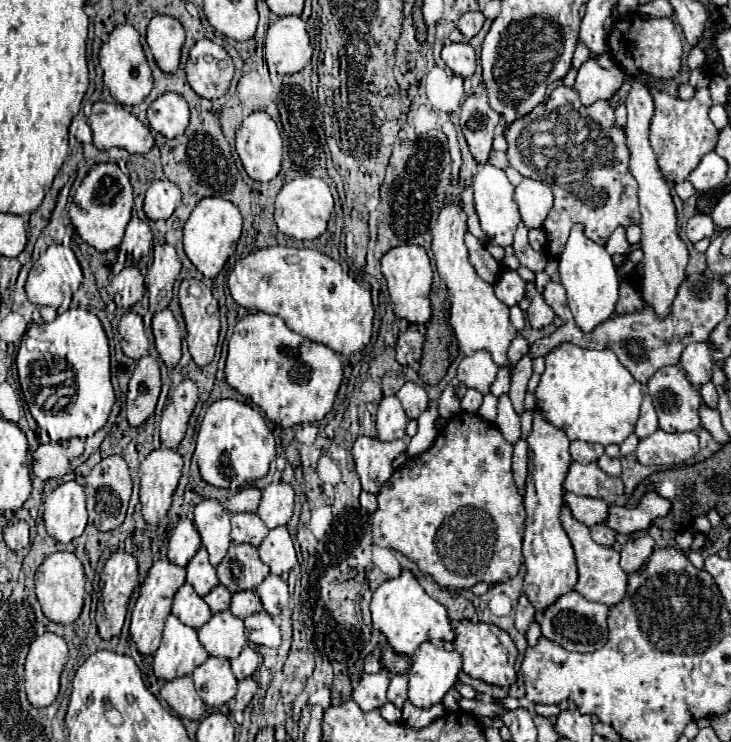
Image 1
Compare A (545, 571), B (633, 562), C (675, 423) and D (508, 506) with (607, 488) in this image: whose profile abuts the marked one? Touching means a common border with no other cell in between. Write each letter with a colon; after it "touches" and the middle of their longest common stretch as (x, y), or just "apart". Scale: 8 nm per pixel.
A: touches (565, 477)
B: apart
C: apart
D: apart

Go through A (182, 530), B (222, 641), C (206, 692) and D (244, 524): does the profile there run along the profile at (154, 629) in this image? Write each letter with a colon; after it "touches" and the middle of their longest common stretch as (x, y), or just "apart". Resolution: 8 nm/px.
A: touches (174, 563)
B: apart
C: apart
D: apart

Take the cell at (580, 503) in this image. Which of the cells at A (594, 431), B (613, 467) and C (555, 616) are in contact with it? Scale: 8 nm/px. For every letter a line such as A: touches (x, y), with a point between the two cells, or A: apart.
A: apart
B: apart
C: apart

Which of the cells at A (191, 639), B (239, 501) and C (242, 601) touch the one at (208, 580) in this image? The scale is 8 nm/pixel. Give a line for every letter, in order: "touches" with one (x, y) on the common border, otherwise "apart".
A: apart
B: apart
C: apart

